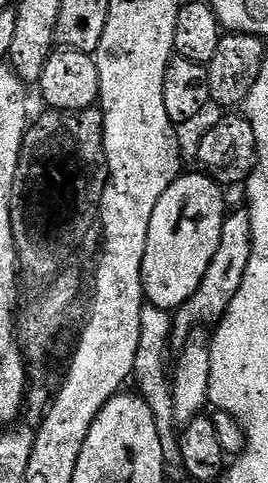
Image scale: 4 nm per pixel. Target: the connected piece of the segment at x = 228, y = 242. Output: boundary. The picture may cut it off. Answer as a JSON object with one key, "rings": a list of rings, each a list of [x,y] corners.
{"rings":[[[230,210],[223,221],[223,229],[219,233],[219,249],[215,249],[215,257],[211,257],[211,265],[207,265],[207,273],[203,273],[203,281],[199,281],[199,289],[182,307],[176,308],[172,316],[172,342],[184,345],[201,327],[212,328],[220,323],[226,315],[231,301],[235,301],[235,293],[239,293],[239,285],[243,285],[243,273],[247,273],[247,261],[251,261],[251,221],[248,210]]]}

